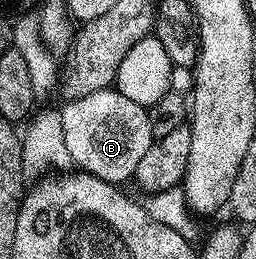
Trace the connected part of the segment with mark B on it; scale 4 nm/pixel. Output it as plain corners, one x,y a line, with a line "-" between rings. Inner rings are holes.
115,87
100,89
91,95
74,97
64,102
59,112
63,119
63,143
67,143
67,155
70,162
80,172
90,173
93,177
103,179
107,183
120,186
121,181
129,181
133,176
135,167
139,167
139,159
147,155
147,151
153,146
153,128
149,122
149,109
133,100
127,99
127,95
120,93

